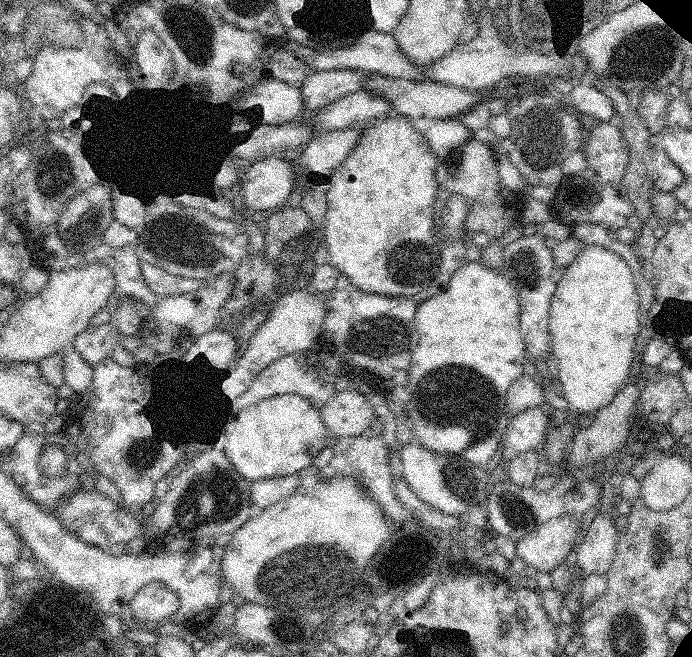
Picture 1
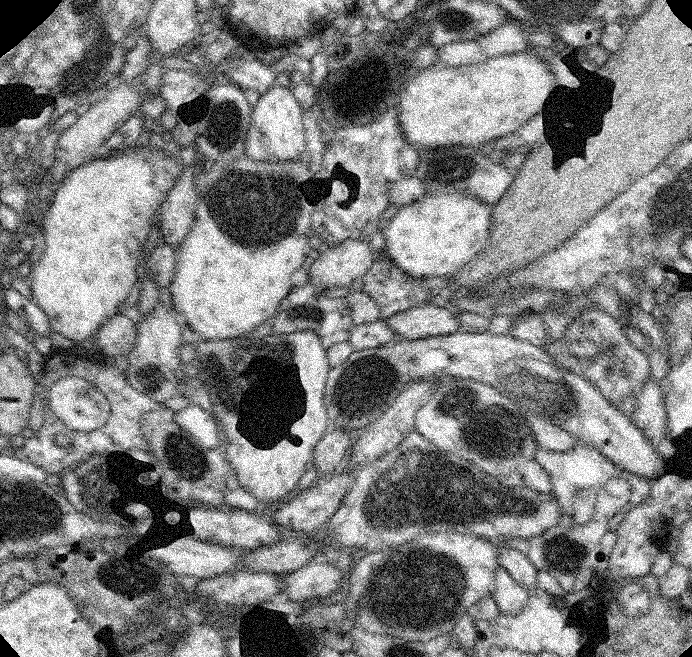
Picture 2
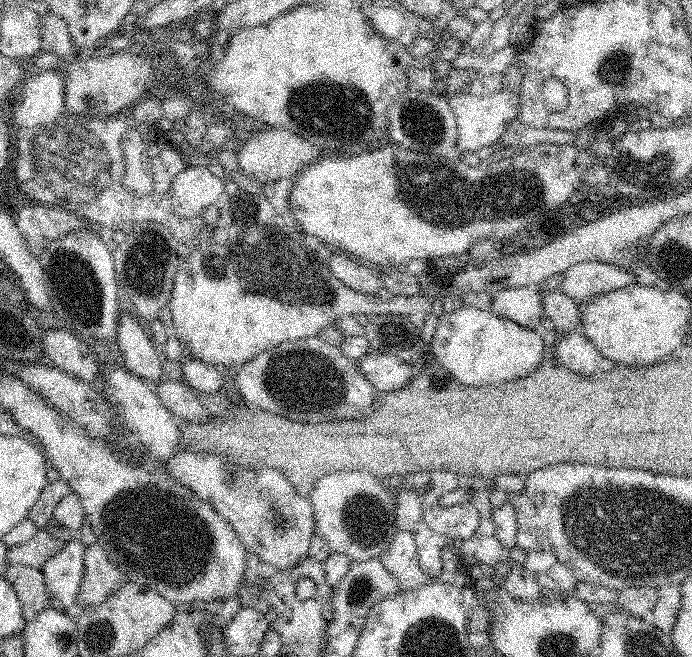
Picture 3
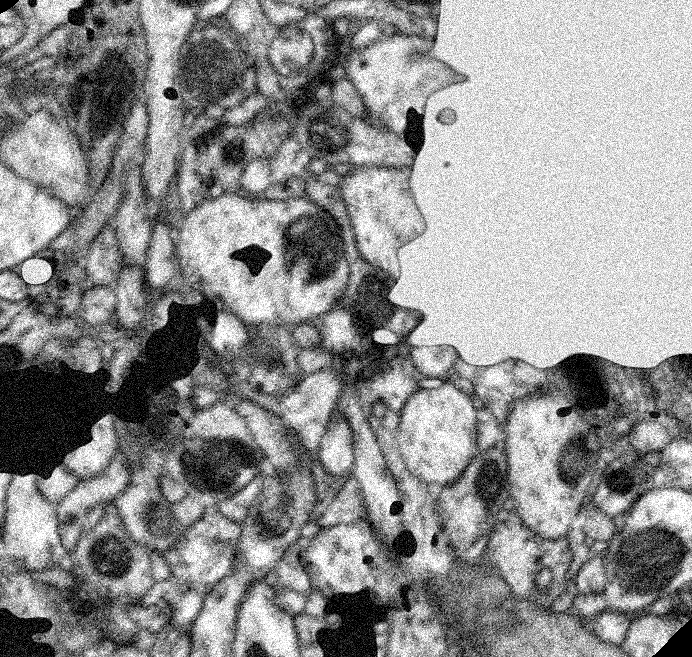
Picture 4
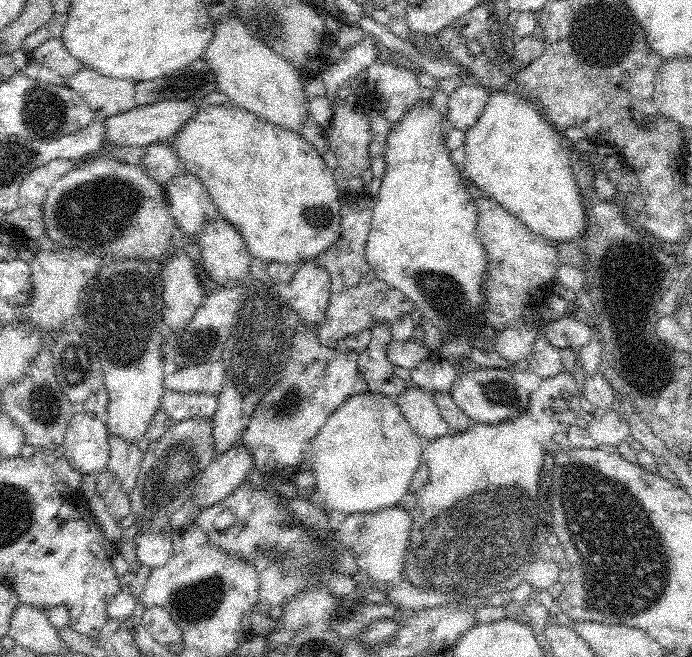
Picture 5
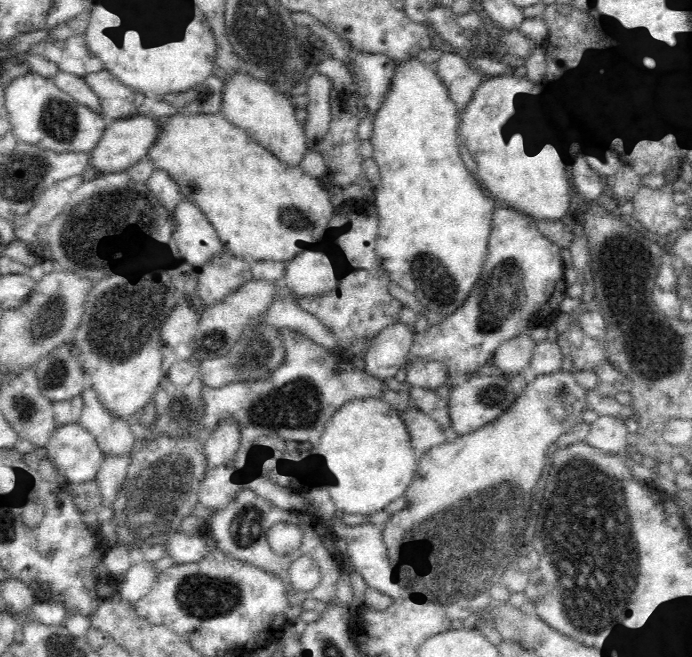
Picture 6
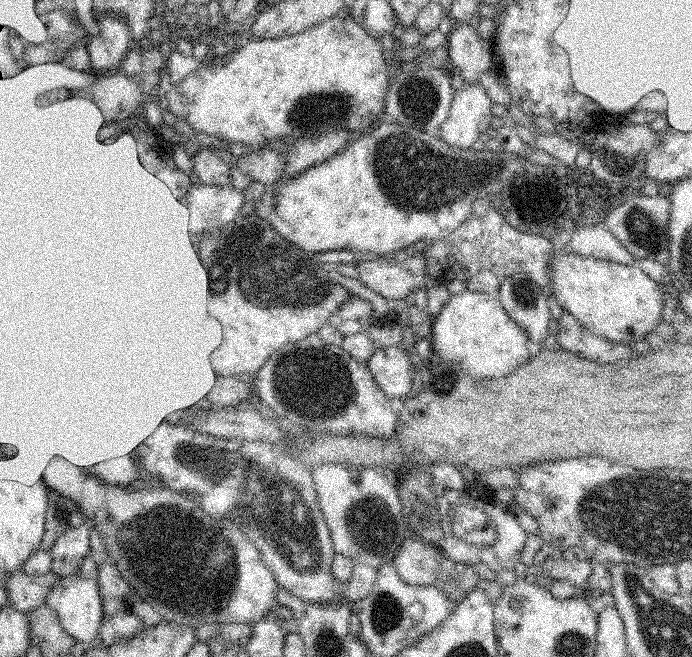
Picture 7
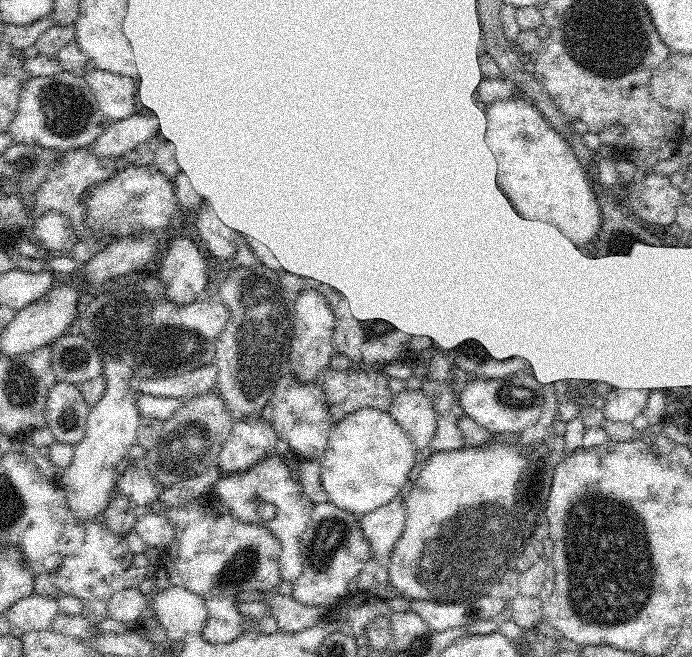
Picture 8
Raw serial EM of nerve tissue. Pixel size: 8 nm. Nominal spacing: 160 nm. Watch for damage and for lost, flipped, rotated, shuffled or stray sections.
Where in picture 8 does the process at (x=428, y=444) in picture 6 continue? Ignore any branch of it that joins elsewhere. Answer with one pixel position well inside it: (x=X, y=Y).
(x=413, y=410)

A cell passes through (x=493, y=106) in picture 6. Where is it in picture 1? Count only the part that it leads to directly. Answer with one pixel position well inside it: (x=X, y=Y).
(x=593, y=315)

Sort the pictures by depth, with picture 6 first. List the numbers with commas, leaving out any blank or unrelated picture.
6, 5, 8, 1, 4, 2, 7, 3

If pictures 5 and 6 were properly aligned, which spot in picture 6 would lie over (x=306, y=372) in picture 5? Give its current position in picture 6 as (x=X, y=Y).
(x=309, y=377)

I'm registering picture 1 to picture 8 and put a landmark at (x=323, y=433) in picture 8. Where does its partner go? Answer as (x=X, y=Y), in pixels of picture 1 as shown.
(x=258, y=392)

